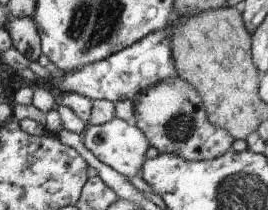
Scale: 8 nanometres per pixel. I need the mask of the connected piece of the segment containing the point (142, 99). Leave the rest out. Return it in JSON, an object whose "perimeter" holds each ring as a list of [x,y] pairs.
{"perimeter":[[[176,77],[140,92],[133,100],[136,127],[160,153],[175,153],[186,161],[213,160],[231,149],[232,136],[207,120],[207,113],[195,89]]]}

